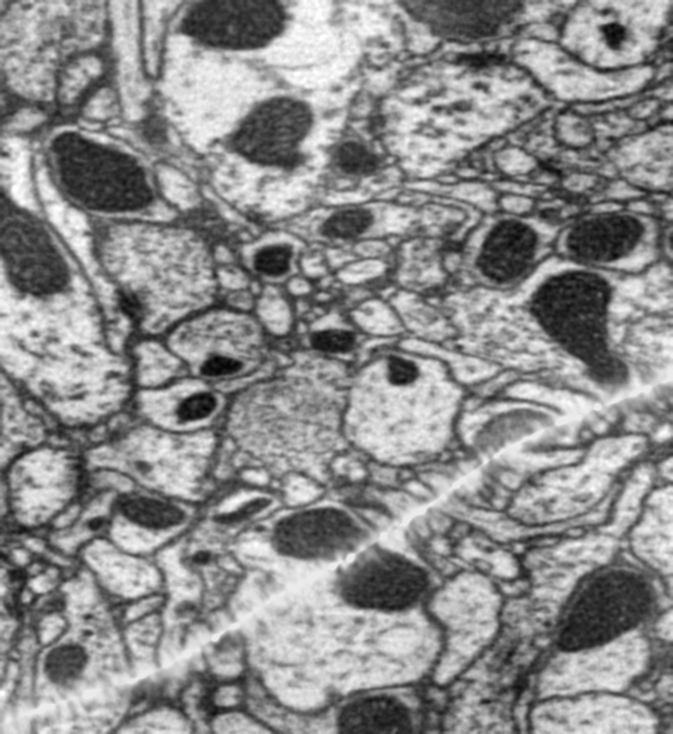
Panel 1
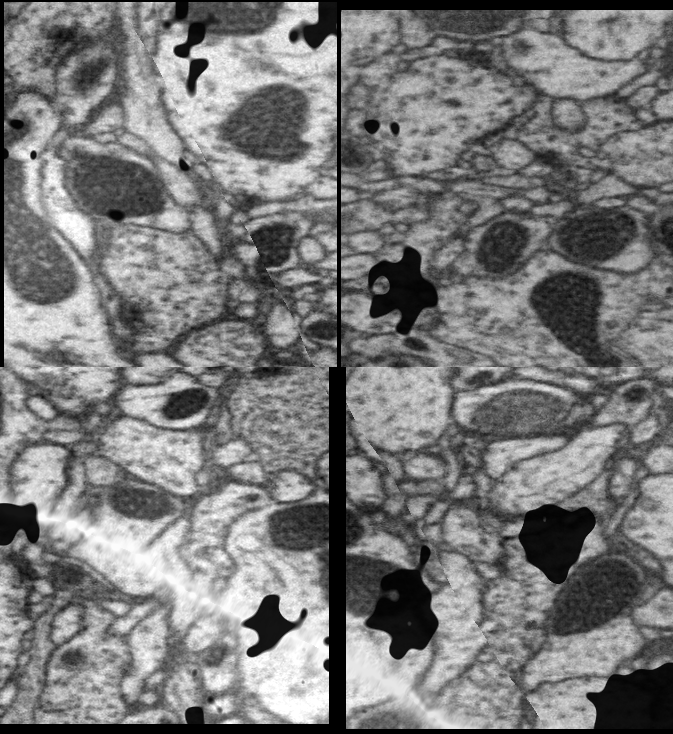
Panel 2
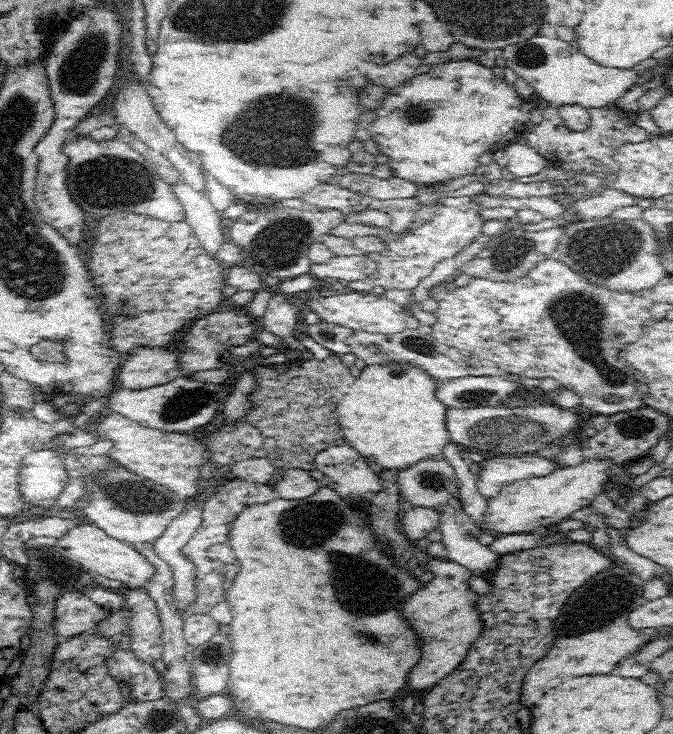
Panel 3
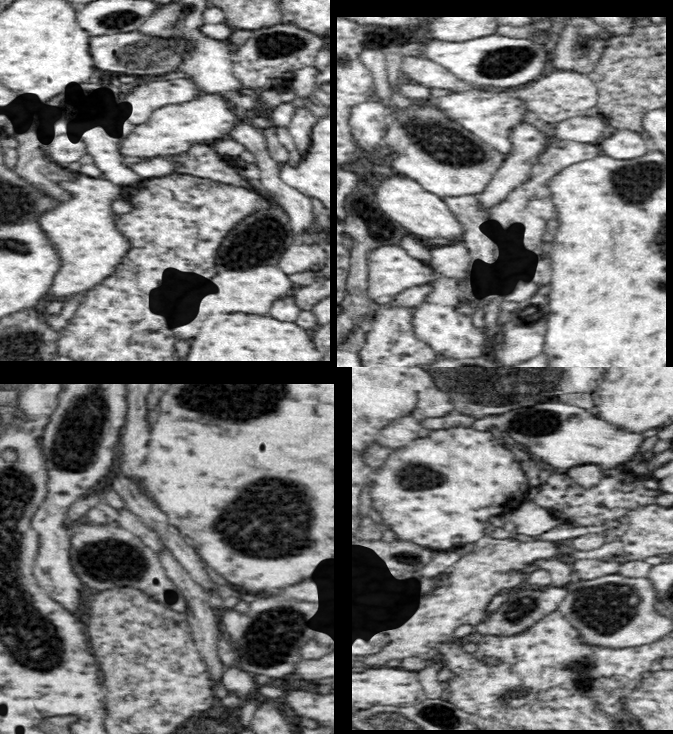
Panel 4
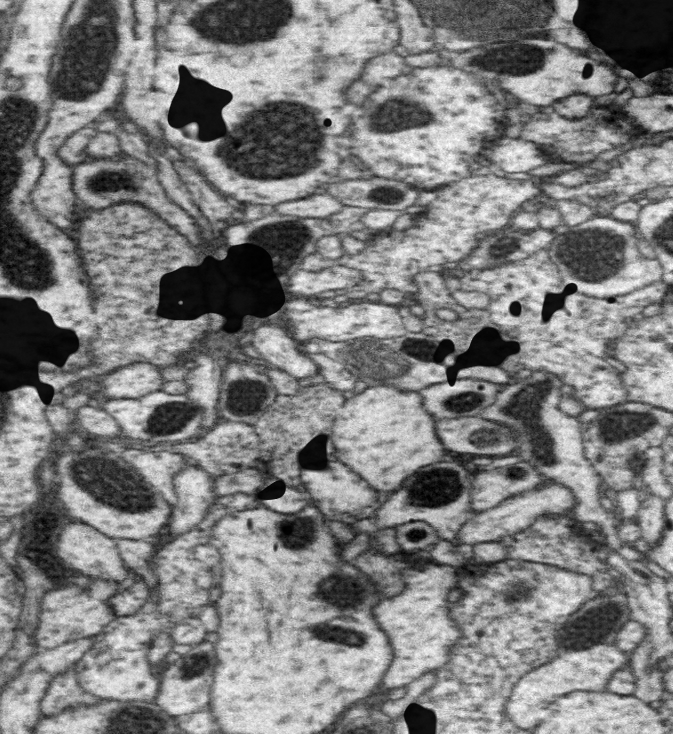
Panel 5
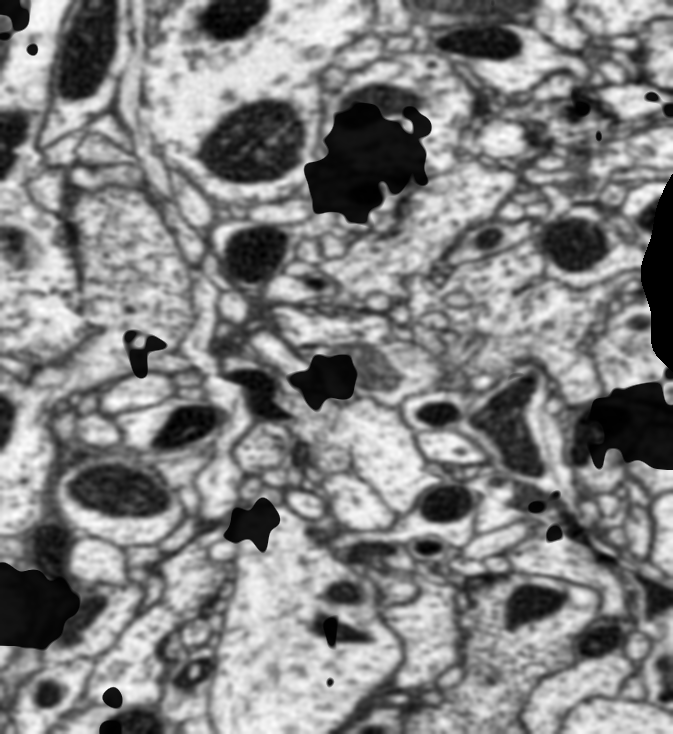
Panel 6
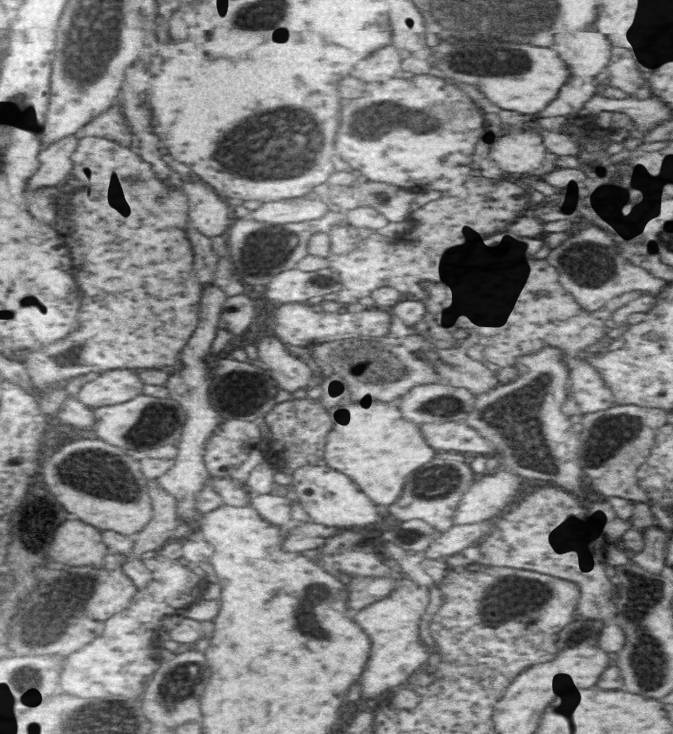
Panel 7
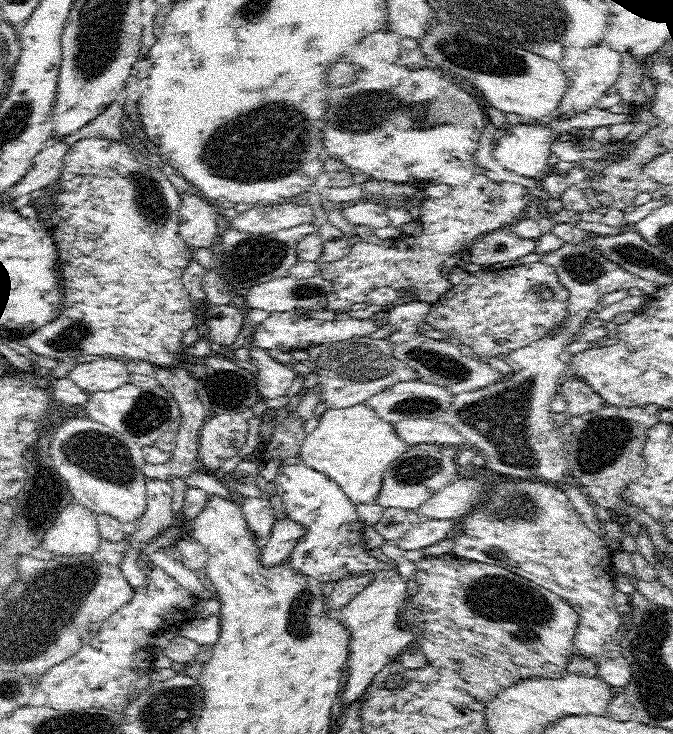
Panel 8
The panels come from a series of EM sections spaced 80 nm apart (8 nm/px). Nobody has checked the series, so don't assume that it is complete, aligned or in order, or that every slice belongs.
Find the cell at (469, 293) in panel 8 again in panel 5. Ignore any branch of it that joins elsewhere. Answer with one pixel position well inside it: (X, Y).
(553, 330)

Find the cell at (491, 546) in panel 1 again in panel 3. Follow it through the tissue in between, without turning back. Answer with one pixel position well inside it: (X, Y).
(434, 485)

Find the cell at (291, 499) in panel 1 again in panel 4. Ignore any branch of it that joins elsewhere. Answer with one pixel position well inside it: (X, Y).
(623, 145)

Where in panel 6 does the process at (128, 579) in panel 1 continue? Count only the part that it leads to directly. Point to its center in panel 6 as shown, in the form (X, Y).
(92, 560)

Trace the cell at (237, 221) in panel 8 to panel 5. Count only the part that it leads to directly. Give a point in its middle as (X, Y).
(318, 205)

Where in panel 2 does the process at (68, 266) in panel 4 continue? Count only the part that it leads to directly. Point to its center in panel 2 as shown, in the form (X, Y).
(459, 614)

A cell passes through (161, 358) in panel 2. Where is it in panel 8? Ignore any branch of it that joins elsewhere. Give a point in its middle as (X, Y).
(112, 372)

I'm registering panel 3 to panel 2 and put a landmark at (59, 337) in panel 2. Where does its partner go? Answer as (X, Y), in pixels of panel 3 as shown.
(50, 333)

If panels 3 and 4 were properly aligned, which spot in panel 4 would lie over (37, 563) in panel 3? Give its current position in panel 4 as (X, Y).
(359, 218)

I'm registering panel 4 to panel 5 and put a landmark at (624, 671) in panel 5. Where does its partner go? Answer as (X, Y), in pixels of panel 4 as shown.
(282, 295)

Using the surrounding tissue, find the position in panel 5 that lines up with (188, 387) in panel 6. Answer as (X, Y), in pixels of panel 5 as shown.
(163, 383)

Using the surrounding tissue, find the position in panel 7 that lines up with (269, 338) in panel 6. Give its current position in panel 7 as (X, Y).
(272, 338)

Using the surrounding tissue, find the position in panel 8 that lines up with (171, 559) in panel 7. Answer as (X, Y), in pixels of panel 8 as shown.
(168, 564)

